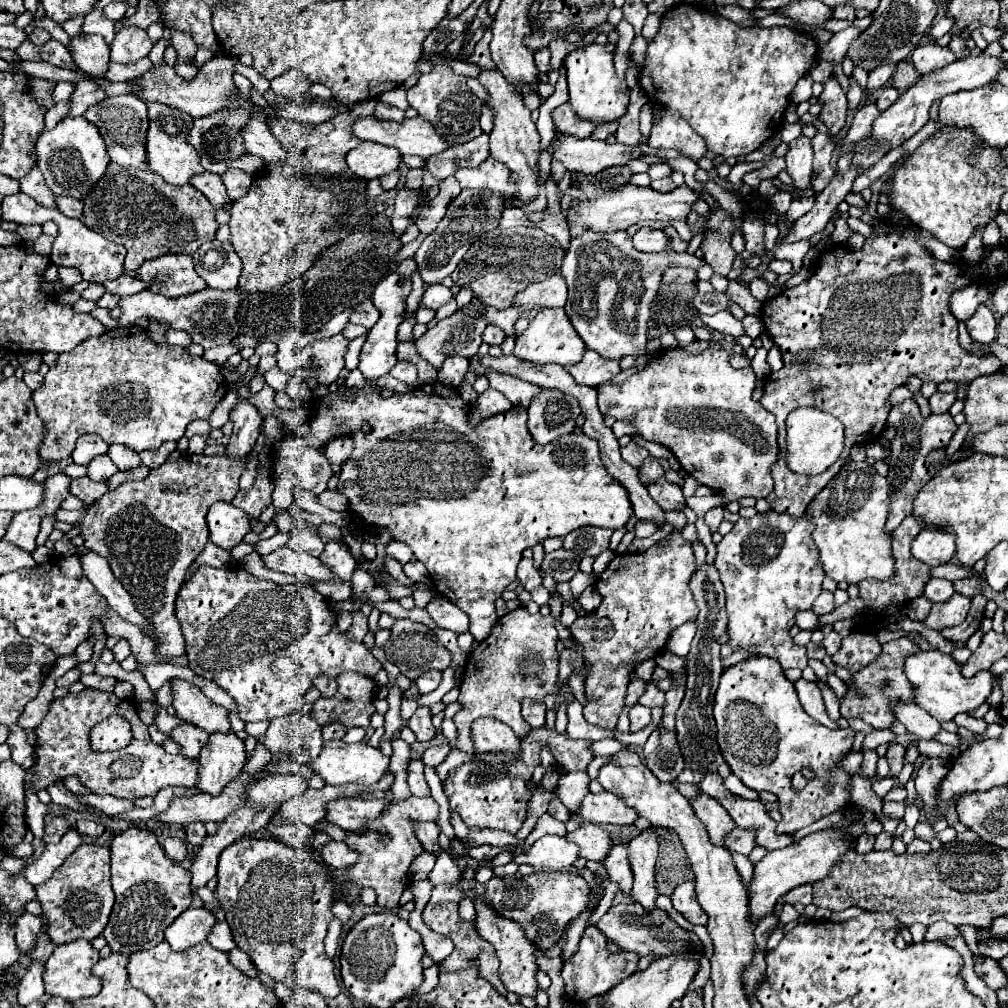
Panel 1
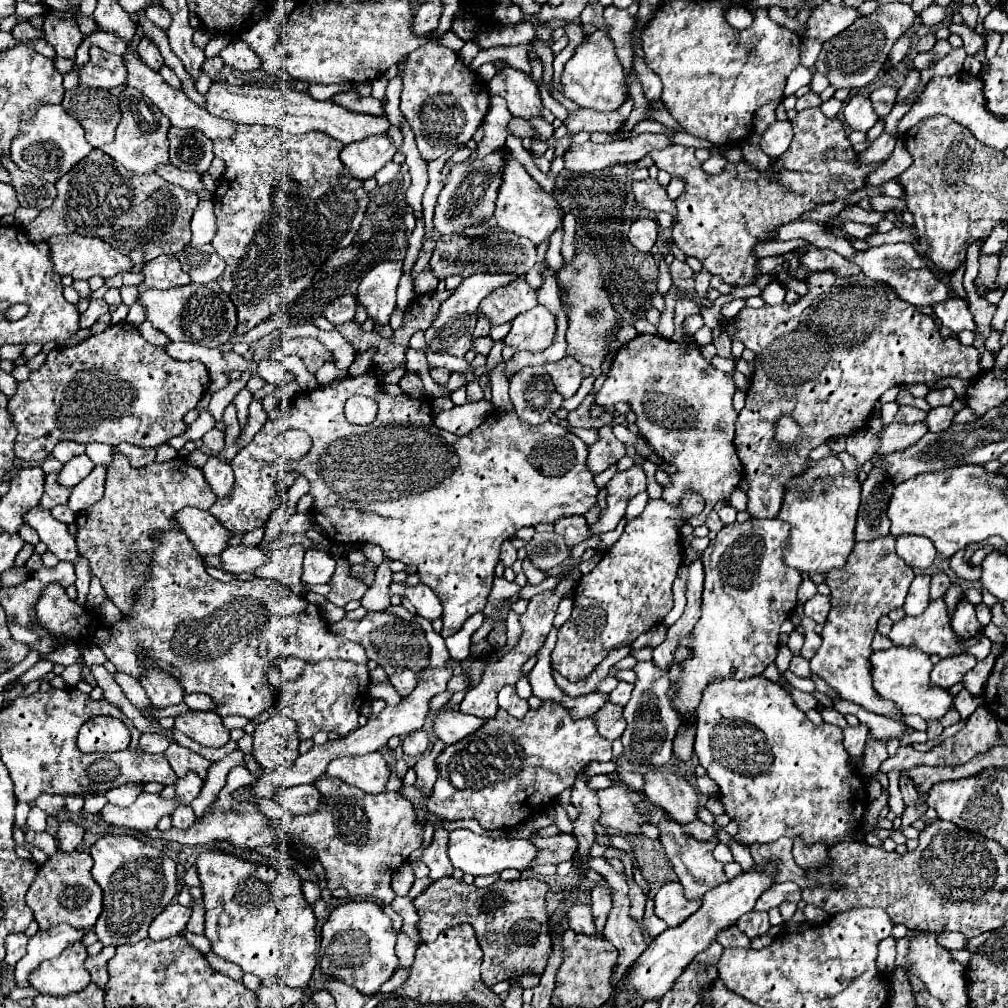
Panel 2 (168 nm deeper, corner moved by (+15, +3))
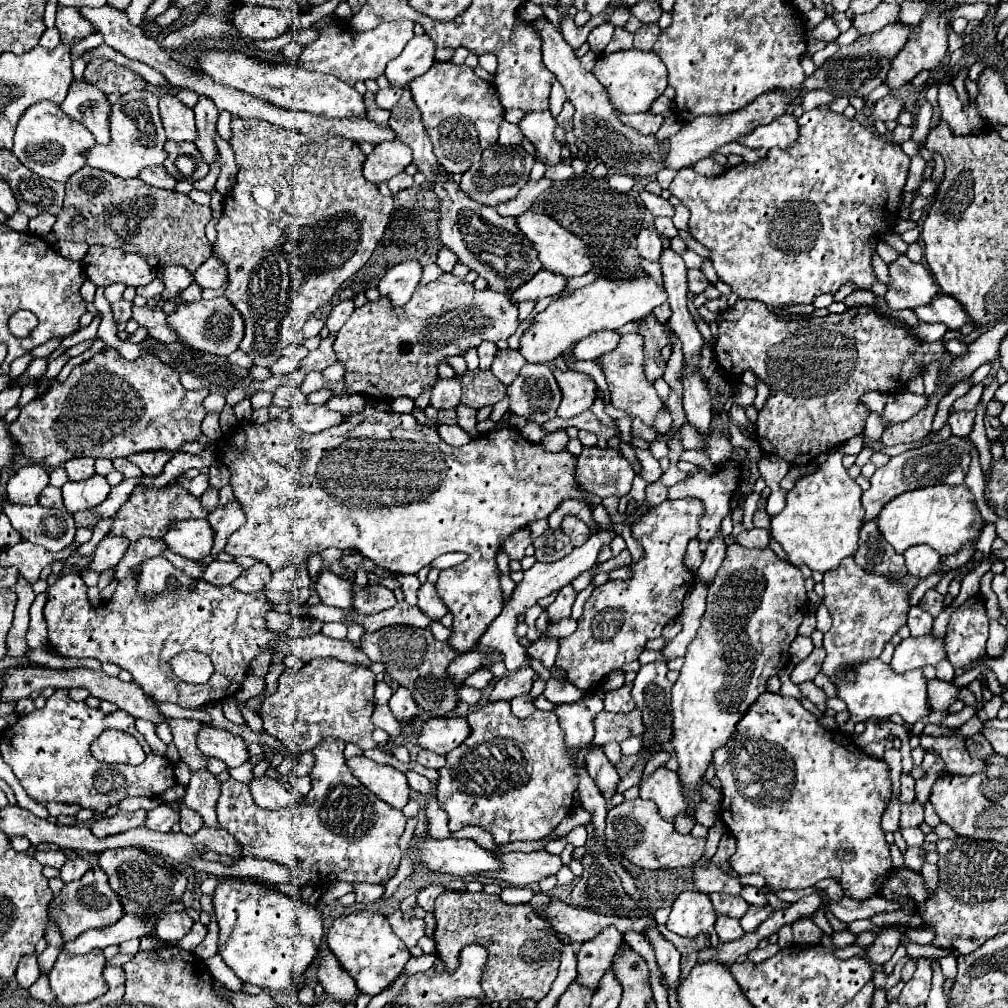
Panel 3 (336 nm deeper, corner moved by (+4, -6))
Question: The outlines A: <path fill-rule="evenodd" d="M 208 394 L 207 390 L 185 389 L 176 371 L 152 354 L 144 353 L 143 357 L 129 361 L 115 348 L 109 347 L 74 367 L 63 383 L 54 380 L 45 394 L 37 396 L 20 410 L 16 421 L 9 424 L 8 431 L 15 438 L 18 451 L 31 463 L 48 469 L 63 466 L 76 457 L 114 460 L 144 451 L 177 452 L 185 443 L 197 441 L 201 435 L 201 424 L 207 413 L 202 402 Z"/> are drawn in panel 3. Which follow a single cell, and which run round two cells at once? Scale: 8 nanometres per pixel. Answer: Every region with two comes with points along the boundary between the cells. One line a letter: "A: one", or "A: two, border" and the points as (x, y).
A: one

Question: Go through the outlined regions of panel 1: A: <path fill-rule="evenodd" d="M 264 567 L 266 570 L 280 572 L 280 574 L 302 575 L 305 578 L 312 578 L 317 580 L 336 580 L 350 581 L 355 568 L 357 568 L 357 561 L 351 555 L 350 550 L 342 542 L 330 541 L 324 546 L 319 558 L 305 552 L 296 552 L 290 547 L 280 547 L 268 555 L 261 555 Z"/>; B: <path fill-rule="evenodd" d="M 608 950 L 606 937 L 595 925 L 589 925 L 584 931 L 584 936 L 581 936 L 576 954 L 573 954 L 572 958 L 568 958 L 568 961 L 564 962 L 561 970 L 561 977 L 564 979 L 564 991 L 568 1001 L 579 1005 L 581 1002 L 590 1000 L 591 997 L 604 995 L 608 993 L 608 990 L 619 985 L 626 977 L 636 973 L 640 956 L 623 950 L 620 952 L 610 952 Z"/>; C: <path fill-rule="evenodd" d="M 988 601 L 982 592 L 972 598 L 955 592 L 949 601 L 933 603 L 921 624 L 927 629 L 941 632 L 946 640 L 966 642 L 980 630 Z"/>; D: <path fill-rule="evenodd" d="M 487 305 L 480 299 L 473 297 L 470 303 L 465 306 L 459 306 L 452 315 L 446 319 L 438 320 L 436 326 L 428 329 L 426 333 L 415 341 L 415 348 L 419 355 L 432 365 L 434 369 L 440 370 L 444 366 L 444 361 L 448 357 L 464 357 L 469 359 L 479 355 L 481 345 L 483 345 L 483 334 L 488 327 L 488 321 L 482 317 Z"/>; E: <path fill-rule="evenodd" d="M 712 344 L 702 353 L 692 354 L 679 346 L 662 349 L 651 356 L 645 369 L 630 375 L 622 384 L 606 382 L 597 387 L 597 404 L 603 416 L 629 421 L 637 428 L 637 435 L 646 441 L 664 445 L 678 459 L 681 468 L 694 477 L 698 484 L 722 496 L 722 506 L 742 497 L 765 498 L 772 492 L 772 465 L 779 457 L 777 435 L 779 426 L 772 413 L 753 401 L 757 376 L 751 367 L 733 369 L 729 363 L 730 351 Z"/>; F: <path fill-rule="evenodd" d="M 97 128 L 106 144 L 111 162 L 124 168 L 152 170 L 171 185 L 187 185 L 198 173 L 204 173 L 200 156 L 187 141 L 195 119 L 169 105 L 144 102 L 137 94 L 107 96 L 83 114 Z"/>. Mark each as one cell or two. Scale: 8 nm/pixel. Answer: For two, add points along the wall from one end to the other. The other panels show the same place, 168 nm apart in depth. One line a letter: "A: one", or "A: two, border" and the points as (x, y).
A: two, border (318, 560), (328, 568), (337, 578)
B: one
C: two, border (971, 598), (966, 616), (958, 624), (944, 628), (941, 632)
D: one
E: one
F: two, border (145, 102), (148, 126), (145, 133), (144, 148), (146, 163), (150, 169)

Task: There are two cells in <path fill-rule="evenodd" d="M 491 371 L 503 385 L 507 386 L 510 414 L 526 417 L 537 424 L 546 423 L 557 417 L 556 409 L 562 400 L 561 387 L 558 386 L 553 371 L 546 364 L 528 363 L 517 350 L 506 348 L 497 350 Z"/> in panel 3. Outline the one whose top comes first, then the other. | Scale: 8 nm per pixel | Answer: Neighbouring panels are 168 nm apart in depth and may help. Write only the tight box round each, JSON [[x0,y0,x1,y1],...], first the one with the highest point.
[[491,348,526,386],[507,364,562,424]]

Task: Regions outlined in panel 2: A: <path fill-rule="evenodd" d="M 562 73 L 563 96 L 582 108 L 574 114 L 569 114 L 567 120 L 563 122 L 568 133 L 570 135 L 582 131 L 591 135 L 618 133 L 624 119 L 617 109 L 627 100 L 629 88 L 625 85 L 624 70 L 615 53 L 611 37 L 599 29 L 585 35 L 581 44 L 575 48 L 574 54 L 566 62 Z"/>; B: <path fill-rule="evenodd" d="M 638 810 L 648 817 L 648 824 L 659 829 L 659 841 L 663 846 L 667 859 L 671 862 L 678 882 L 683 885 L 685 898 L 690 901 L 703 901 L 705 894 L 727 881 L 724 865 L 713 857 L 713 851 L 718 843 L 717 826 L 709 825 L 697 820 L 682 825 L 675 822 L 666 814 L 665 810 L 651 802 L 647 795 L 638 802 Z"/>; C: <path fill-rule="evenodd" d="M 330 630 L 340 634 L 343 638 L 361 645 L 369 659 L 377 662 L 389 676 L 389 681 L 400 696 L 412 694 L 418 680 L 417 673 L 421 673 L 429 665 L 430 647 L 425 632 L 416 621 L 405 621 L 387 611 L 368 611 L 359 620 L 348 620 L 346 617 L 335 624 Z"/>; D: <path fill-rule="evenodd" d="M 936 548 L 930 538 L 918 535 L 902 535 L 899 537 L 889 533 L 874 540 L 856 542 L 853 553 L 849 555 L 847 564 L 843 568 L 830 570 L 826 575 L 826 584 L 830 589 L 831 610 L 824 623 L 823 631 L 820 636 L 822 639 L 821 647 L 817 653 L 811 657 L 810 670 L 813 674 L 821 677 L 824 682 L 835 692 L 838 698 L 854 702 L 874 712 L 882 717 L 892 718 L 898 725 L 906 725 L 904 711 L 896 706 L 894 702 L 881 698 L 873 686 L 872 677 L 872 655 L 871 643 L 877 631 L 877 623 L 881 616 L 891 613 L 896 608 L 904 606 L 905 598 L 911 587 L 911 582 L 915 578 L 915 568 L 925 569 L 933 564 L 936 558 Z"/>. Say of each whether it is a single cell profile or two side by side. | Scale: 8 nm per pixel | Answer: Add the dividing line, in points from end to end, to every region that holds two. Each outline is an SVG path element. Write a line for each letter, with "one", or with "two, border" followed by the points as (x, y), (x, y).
A: two, border (582, 109), (599, 111), (616, 111)
B: two, border (684, 825), (683, 829), (697, 839), (707, 840), (716, 836)
C: two, border (416, 673), (411, 669), (404, 669), (393, 673), (389, 677)
D: two, border (896, 537), (895, 552), (913, 568)

